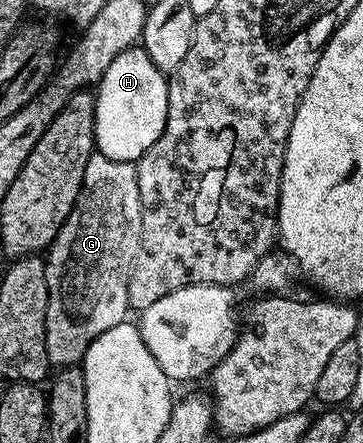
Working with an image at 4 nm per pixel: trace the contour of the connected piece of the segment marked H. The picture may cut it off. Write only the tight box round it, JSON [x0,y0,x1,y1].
[94,45,168,164]

